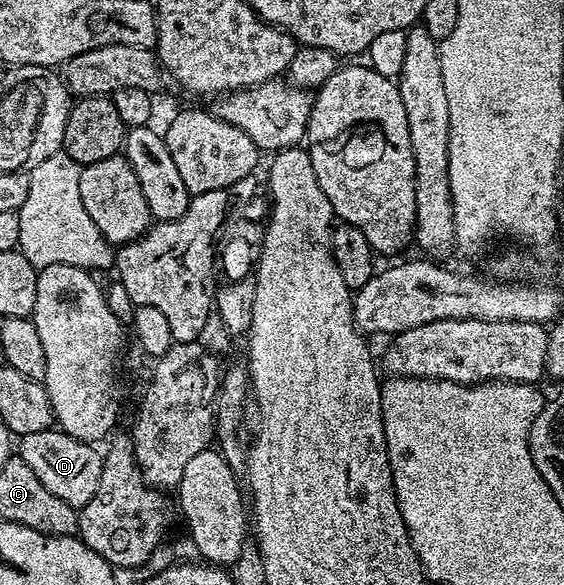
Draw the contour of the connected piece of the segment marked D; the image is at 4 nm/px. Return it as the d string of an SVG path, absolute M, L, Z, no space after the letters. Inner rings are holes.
M40 430L36 434L21 437L20 455L28 467L36 473L36 478L56 494L56 498L64 498L74 508L82 508L96 494L96 486L100 486L100 470L102 469L103 453L98 452L93 443L72 438L66 432L55 430Z

